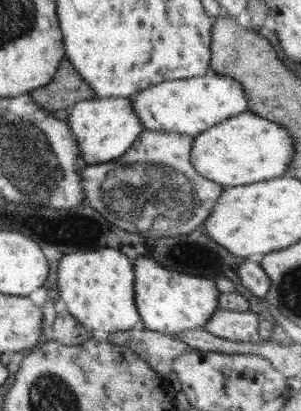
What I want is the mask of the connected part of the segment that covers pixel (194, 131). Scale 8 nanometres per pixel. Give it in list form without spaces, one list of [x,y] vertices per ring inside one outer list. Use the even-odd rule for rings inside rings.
[[[213,72],[195,78],[175,79],[149,86],[131,96],[136,116],[147,131],[173,131],[192,136],[203,133],[243,111],[249,111],[249,102],[241,84],[229,76]]]

